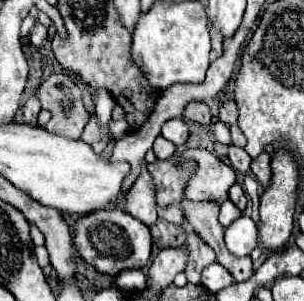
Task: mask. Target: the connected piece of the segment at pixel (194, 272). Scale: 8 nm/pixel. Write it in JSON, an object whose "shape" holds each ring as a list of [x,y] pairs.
{"shape":[[[189,229],[189,233],[187,233],[187,251],[189,251],[189,259],[187,259],[185,275],[187,275],[189,283],[199,285],[201,271],[215,261],[215,253],[193,229]]]}

